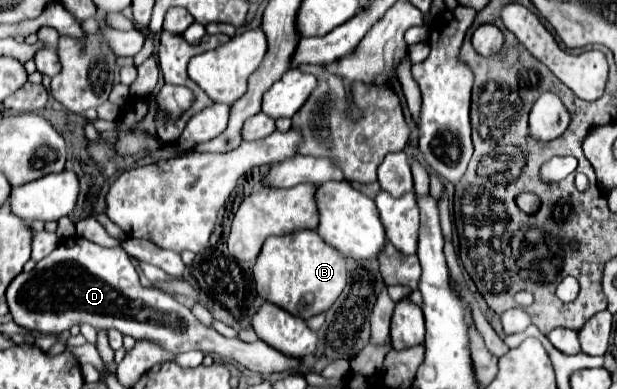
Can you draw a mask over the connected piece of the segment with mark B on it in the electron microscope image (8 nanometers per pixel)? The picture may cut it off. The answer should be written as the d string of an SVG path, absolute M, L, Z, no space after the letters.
M299 229L283 237L269 237L253 267L253 277L259 295L295 317L309 319L327 311L347 285L345 257L331 245L321 241L317 231Z

